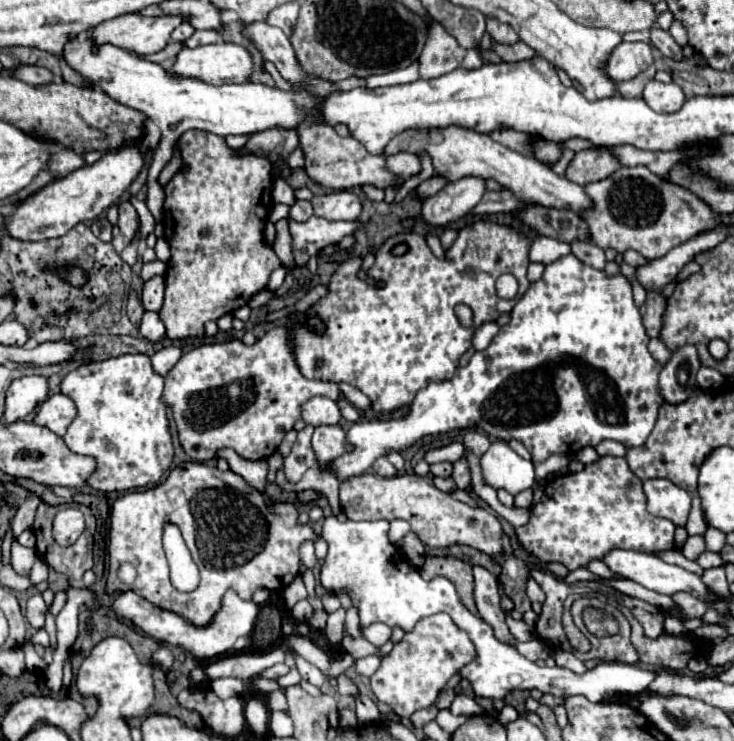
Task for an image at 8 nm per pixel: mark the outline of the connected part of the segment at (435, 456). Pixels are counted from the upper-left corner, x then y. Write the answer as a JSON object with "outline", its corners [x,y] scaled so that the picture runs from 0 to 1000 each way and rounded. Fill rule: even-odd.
{"outline":[[[612,598],[612,601],[604,601],[604,603],[595,603],[595,606],[584,606],[579,611],[579,622],[582,625],[598,625],[598,622],[612,622],[612,625],[620,625],[631,617],[631,598]]]}

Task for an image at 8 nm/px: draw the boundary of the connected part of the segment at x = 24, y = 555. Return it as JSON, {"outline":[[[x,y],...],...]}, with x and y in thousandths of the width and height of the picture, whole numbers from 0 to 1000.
{"outline":[[[20,727],[15,735],[15,760],[26,776],[40,776],[45,760],[50,757],[50,744],[48,741],[34,741],[26,735]]]}

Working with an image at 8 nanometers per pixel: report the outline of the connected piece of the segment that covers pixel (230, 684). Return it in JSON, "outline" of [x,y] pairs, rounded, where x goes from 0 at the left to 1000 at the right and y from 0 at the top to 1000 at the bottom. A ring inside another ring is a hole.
{"outline":[[[315,914],[290,916],[285,924],[293,933],[293,938],[301,941],[301,943],[309,943],[309,941],[317,941],[317,938],[328,938],[331,930],[334,930],[334,922],[328,916],[315,916]]]}

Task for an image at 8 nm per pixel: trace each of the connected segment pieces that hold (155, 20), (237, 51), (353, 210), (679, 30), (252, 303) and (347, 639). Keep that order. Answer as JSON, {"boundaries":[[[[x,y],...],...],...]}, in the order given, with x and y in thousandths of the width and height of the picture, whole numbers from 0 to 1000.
{"boundaries":[[[[189,18],[165,20],[132,34],[121,50],[132,55],[132,61],[159,61],[162,66],[206,74],[219,69],[233,50],[233,42],[247,31],[247,23],[198,23]]],[[[293,58],[293,61],[274,61],[266,66],[255,66],[249,63],[241,74],[238,88],[230,93],[238,101],[247,104],[266,104],[274,107],[279,112],[290,112],[290,115],[304,115],[304,112],[334,112],[342,107],[345,99],[345,74],[320,58]]],[[[454,258],[448,263],[429,263],[424,269],[429,290],[432,293],[443,293],[448,298],[475,298],[475,296],[486,296],[495,285],[492,269],[481,260],[481,258]]],[[[918,27],[917,34],[914,34],[914,39],[911,39],[911,45],[914,45],[914,50],[925,58],[925,61],[936,61],[936,45],[933,45],[933,36],[931,36],[931,31],[928,28]]],[[[360,389],[341,404],[341,406],[338,408],[338,413],[342,417],[351,416],[361,412],[371,402],[373,402],[373,395]]],[[[467,852],[467,865],[465,865],[465,870],[467,870],[467,876],[470,876],[473,881],[478,881],[484,889],[500,887],[500,884],[505,884],[505,881],[514,881],[516,887],[522,887],[522,884],[527,884],[530,876],[535,873],[533,865],[525,868],[522,873],[511,873],[511,870],[505,870],[505,868],[497,865],[497,862],[484,862],[484,860],[478,860],[473,852]]]]}

